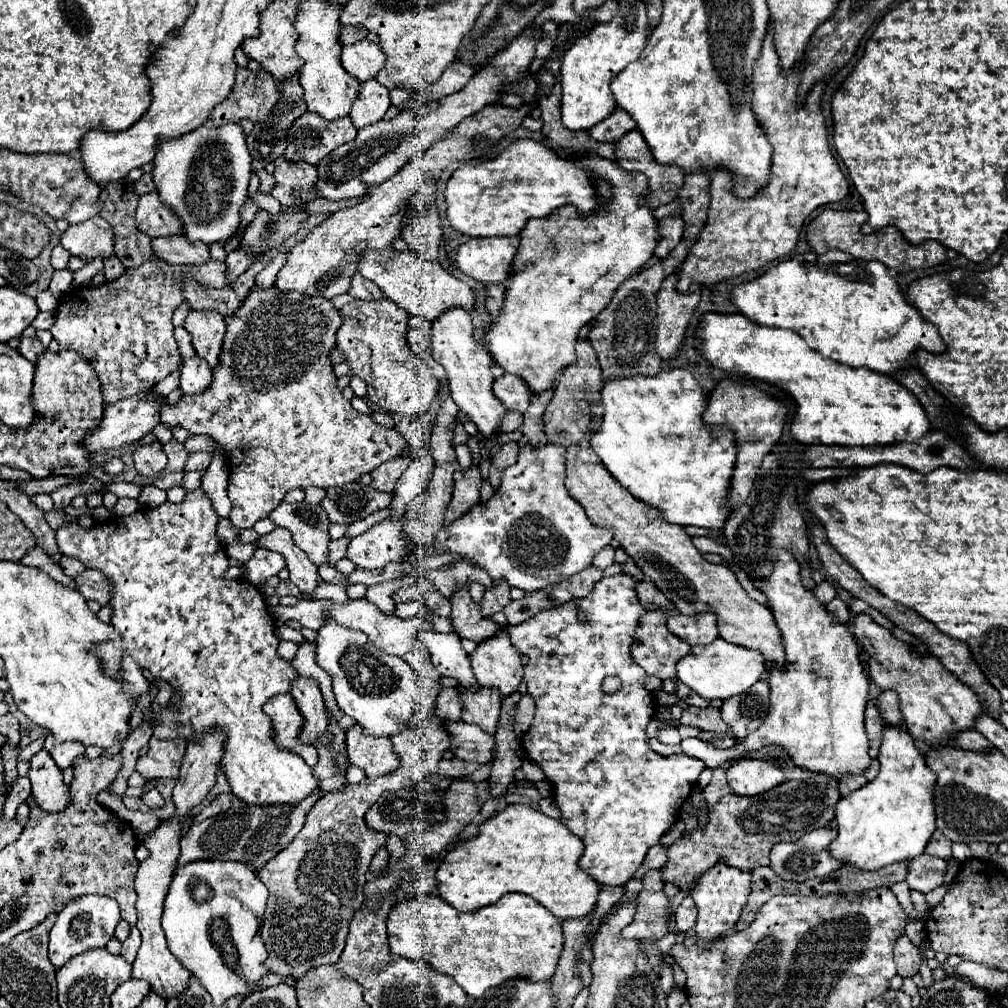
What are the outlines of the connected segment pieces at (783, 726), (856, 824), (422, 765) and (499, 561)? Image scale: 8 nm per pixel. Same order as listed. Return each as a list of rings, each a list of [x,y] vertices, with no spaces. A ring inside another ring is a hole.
[[[778,551],[774,569],[766,579],[750,579],[754,587],[766,595],[786,649],[784,671],[776,667],[770,669],[768,715],[762,727],[736,743],[734,749],[716,749],[700,739],[684,739],[680,743],[682,751],[702,759],[714,769],[728,759],[738,759],[742,753],[778,745],[796,767],[816,775],[826,775],[834,781],[846,775],[862,775],[872,763],[864,731],[864,709],[870,695],[862,651],[850,627],[840,623],[826,609],[826,603],[818,601],[802,583],[800,563],[788,551]]]
[[[902,725],[884,727],[878,761],[880,773],[876,779],[838,801],[838,837],[830,845],[830,853],[836,859],[844,859],[848,865],[866,871],[876,871],[898,859],[914,859],[922,855],[936,831],[936,773],[926,765],[924,753]]]
[[[432,713],[428,719],[424,719],[424,723],[420,727],[410,729],[410,733],[412,735],[400,733],[400,735],[392,737],[394,751],[400,755],[400,767],[396,769],[396,773],[376,777],[376,779],[366,777],[358,785],[348,785],[344,791],[340,791],[340,795],[326,793],[324,799],[320,799],[320,803],[316,803],[316,807],[312,807],[308,811],[306,825],[296,835],[296,839],[260,869],[258,877],[270,891],[268,907],[262,917],[262,935],[264,935],[268,953],[270,953],[268,967],[274,973],[284,973],[284,977],[292,977],[292,979],[300,981],[306,975],[306,971],[326,965],[326,963],[336,963],[338,955],[342,953],[352,915],[364,903],[362,889],[364,889],[364,883],[368,877],[370,861],[376,855],[376,851],[380,847],[384,847],[388,841],[388,835],[384,835],[380,831],[372,831],[366,825],[364,813],[384,791],[404,789],[404,787],[414,785],[416,781],[424,779],[426,775],[434,773],[438,769],[442,753],[450,749],[452,737],[450,737],[450,733],[444,731],[444,721],[436,713]]]
[[[546,443],[542,447],[524,445],[516,463],[504,469],[502,485],[494,491],[494,495],[484,503],[476,503],[460,519],[444,523],[434,535],[434,549],[438,553],[454,553],[472,565],[480,565],[490,575],[492,583],[506,581],[510,587],[518,587],[526,593],[560,583],[592,565],[592,559],[600,553],[600,549],[612,541],[612,531],[594,525],[582,505],[568,495],[564,487],[564,453],[566,449],[554,443]]]

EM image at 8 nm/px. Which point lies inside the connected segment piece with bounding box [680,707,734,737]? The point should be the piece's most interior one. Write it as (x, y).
(708, 718)

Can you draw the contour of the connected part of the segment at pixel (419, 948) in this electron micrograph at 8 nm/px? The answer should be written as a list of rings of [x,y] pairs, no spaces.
[[[434,895],[424,899],[408,899],[408,903],[398,903],[390,911],[386,925],[390,951],[394,955],[430,963],[432,967],[436,967],[438,973],[454,977],[470,999],[480,999],[486,989],[498,987],[504,981],[516,977],[528,979],[530,983],[550,981],[564,949],[560,919],[556,919],[546,907],[540,907],[540,903],[536,903],[534,899],[528,899],[528,895],[504,895],[504,899],[500,899],[492,907],[484,907],[484,911],[474,911],[468,915],[456,911],[452,905],[444,903],[444,899]]]

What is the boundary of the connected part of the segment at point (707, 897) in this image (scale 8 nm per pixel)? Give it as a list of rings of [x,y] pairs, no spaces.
[[[718,863],[716,867],[708,869],[698,885],[692,889],[692,899],[696,901],[696,907],[698,907],[698,921],[696,921],[696,935],[700,939],[718,939],[722,935],[726,935],[740,919],[740,913],[748,901],[748,895],[750,895],[750,873],[746,871],[740,871],[740,869],[732,869],[724,863]]]

